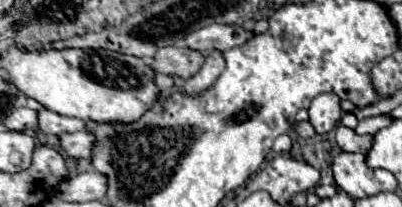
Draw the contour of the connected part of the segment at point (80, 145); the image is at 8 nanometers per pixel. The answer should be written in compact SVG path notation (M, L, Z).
M79 131L79 133L65 133L65 135L59 135L61 139L61 147L65 149L65 153L69 157L75 157L75 159L89 159L91 153L93 153L93 135L89 135L89 131Z

